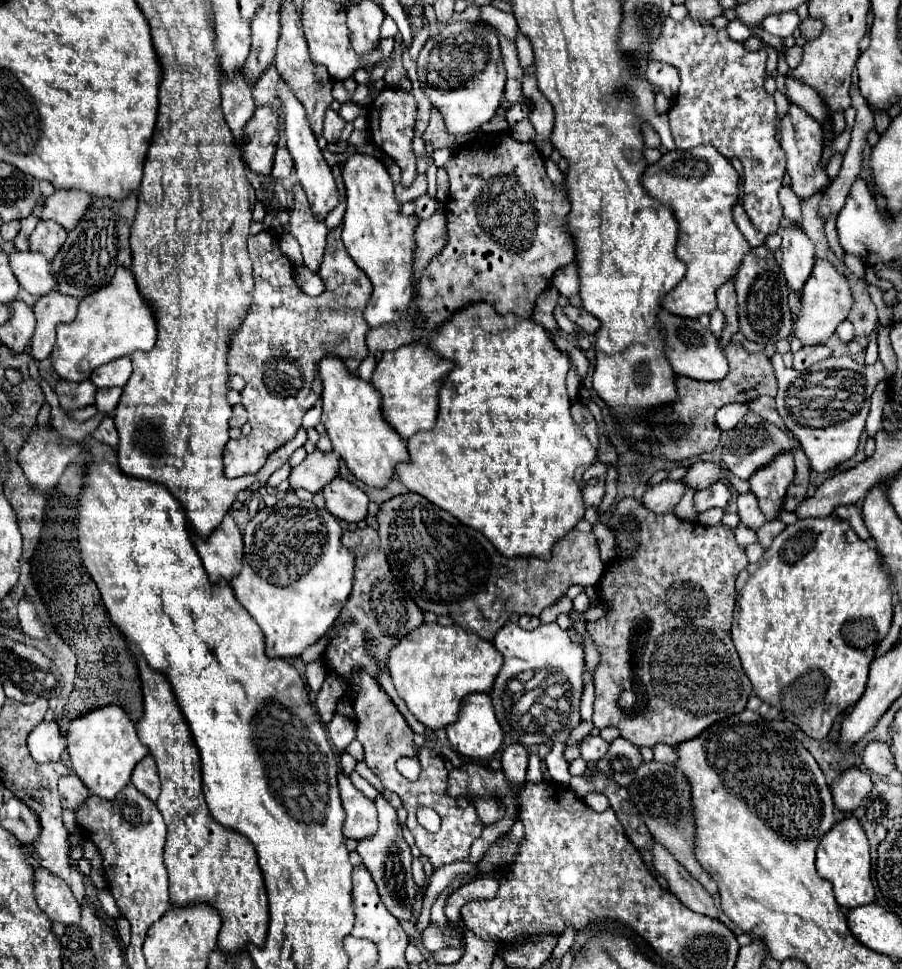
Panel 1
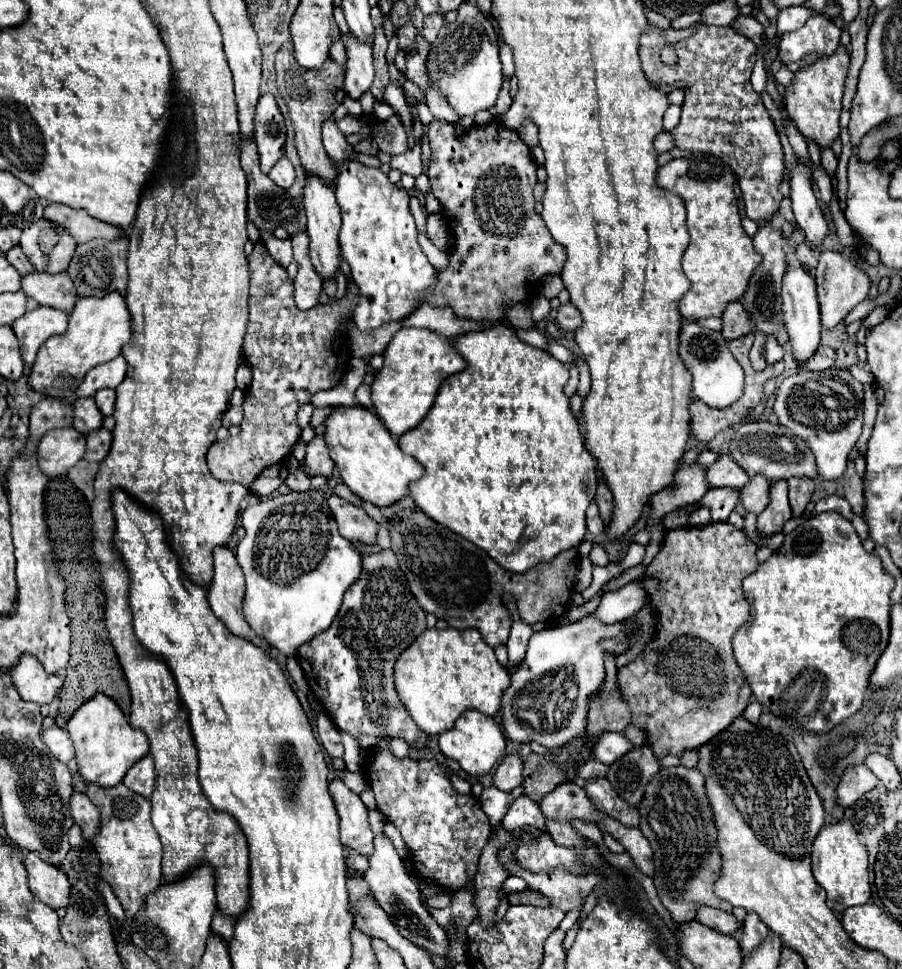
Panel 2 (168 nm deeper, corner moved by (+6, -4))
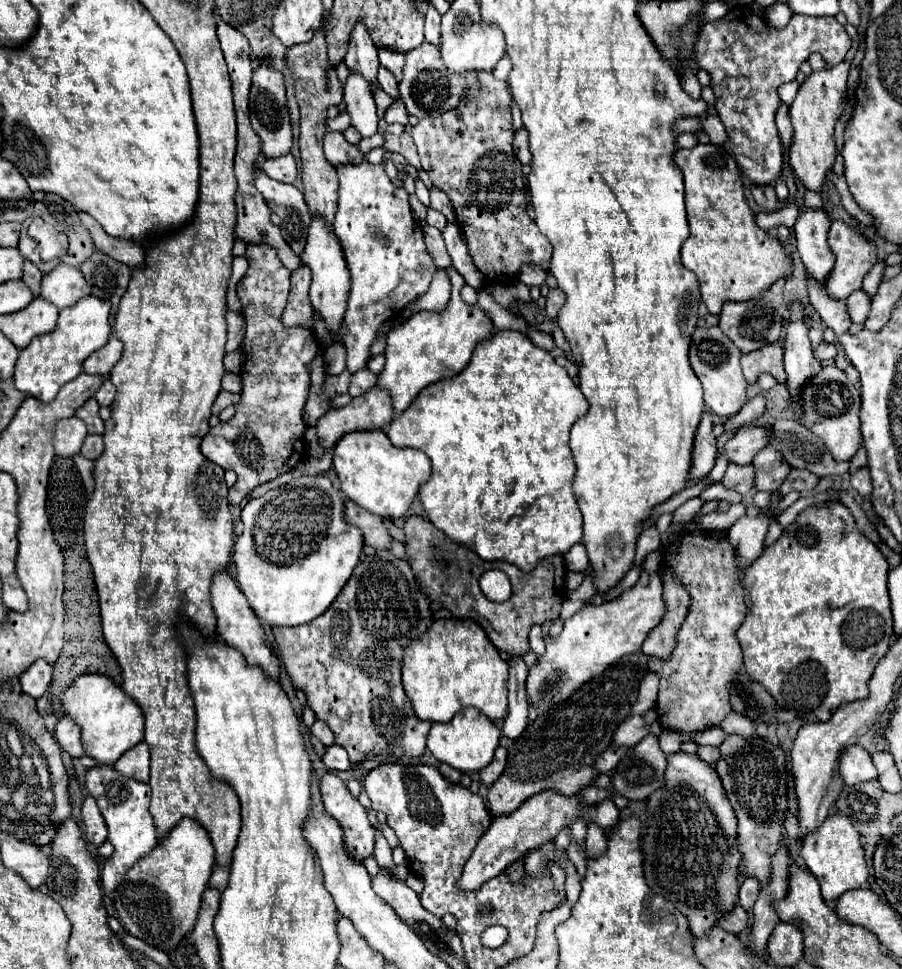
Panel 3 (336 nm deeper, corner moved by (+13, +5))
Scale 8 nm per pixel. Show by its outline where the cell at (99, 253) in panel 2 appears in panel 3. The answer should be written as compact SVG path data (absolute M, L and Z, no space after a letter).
M95 250L83 264L81 264L81 274L91 286L91 294L111 302L111 320L117 312L117 304L121 296L127 290L129 278L131 278L131 268L123 262L117 262L115 258L107 256L101 250Z

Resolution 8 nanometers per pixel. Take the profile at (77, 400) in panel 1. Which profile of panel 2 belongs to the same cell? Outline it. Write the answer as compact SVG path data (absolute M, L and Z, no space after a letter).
M92 397L76 399L76 403L74 403L74 429L88 435L88 433L102 427L102 419L104 419L104 415L96 409L96 403Z

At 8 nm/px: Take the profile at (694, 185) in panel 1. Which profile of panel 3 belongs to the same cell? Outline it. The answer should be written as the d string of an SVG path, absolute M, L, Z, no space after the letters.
M697 144L695 148L689 150L687 148L677 150L673 160L685 180L685 206L687 206L687 220L691 226L691 236L683 242L681 248L681 260L685 268L695 272L701 288L701 300L711 314L719 314L723 302L729 300L745 302L757 298L779 278L791 274L791 258L785 254L785 248L779 244L777 238L771 238L755 224L755 214L745 204L741 172L733 156L729 156L725 148L715 144Z

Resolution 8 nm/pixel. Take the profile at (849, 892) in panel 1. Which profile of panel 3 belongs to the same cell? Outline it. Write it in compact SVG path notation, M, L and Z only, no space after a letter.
M833 814L825 818L825 822L815 832L809 832L805 836L801 858L805 860L809 872L819 880L825 900L837 900L841 894L861 888L869 876L863 846L859 842L859 832L843 814Z

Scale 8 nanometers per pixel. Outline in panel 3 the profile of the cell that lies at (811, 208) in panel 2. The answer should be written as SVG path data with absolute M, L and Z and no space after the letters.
M803 206L799 210L797 222L793 226L797 250L801 254L801 260L817 282L825 280L829 274L829 268L833 268L833 254L827 246L827 232L829 232L829 218L823 208L809 208Z

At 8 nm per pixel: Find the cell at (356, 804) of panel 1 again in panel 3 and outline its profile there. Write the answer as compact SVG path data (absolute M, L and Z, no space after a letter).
M327 772L321 778L321 796L323 796L323 804L329 816L333 816L343 828L345 828L345 842L349 844L349 852L353 852L357 856L357 860L363 860L367 856L373 854L373 826L367 818L367 810L359 804L357 798L351 796L347 784L333 772Z

